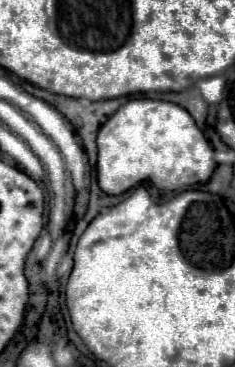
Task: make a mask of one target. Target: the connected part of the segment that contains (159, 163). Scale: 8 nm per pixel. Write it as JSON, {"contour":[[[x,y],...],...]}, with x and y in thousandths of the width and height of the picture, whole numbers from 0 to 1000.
{"contour":[[[583,267],[583,272],[532,278],[430,343],[413,371],[413,398],[421,398],[413,490],[430,518],[455,529],[523,529],[617,496],[643,496],[677,518],[796,518],[804,507],[881,496],[915,463],[898,392],[881,387],[864,360],[838,349],[813,311],[736,278],[634,272],[634,267]]]}

